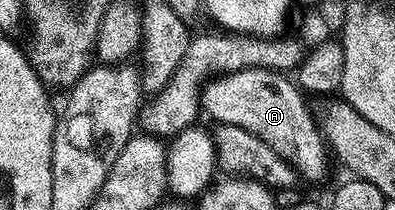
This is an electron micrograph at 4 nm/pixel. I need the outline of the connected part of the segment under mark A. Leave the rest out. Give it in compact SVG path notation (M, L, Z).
M240 70L234 74L222 74L210 81L201 94L201 108L210 114L217 124L235 124L263 140L267 148L271 148L280 158L287 160L287 164L297 171L298 179L309 182L321 182L329 170L331 154L325 140L321 136L321 129L317 127L314 111L305 104L305 97L292 81L289 82L284 73L275 70Z

